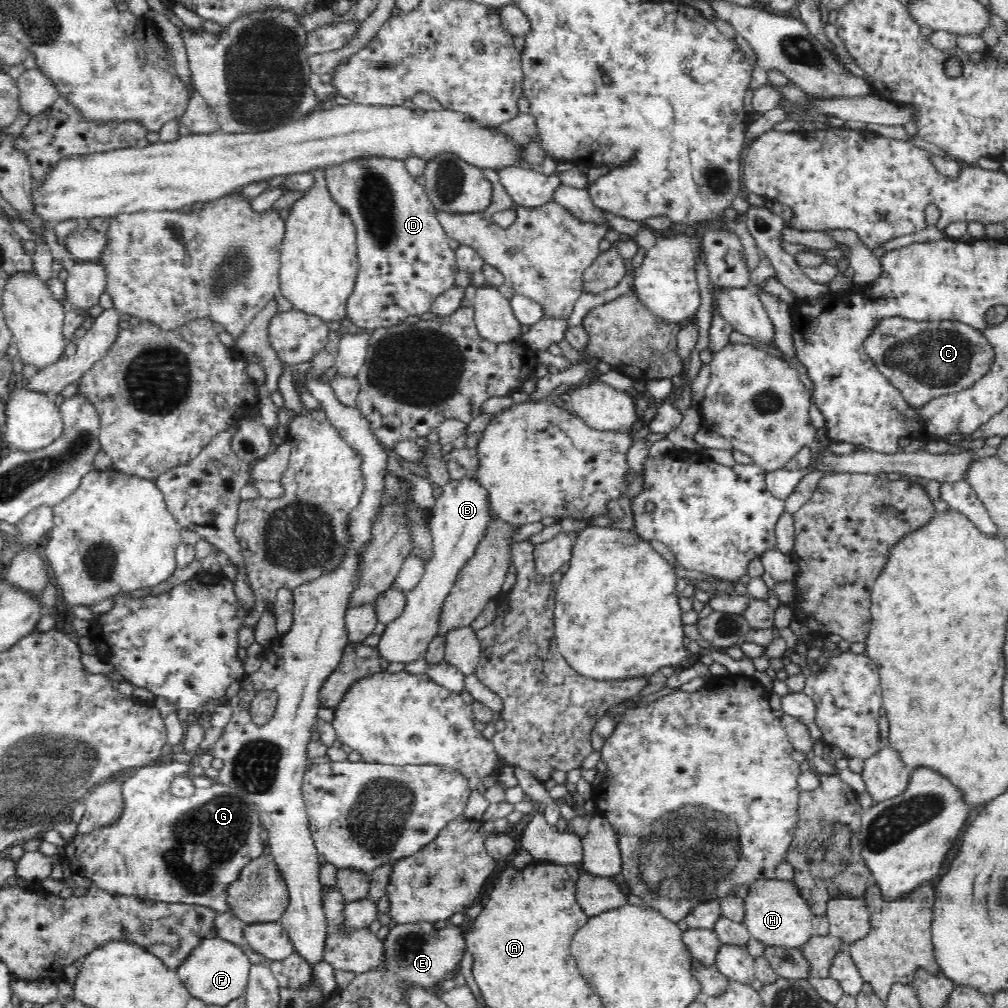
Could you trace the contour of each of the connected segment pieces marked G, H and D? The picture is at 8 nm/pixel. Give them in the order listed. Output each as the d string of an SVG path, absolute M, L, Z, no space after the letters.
M170 759L138 767L134 775L123 782L126 808L110 826L92 833L76 833L66 846L62 859L69 862L71 872L90 878L94 885L113 895L133 896L163 903L197 904L214 911L228 911L225 888L232 882L246 861L264 851L260 840L262 830L255 807L234 789L216 782L209 788L198 788L190 797L176 798L169 790L174 777L188 768Z
M775 876L768 880L758 880L746 892L743 906L743 925L748 929L751 938L764 945L801 949L801 944L814 934L812 923L814 914L792 881L778 880Z
M364 158L332 166L324 171L330 194L355 224L360 267L351 293L345 300L345 318L354 324L354 330L369 332L390 328L408 316L420 316L428 312L435 299L453 288L459 269L455 251L449 247L450 238L439 223L425 188L406 172L405 163L399 160Z

